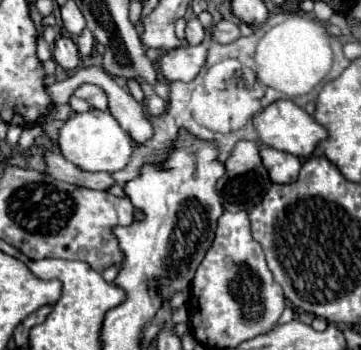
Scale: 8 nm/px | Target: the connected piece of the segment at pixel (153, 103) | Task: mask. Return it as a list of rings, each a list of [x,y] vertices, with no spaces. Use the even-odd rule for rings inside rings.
[[[143,85],[143,93],[147,97],[147,107],[149,107],[149,113],[153,117],[159,117],[163,111],[165,111],[165,101],[149,87],[149,85]]]

